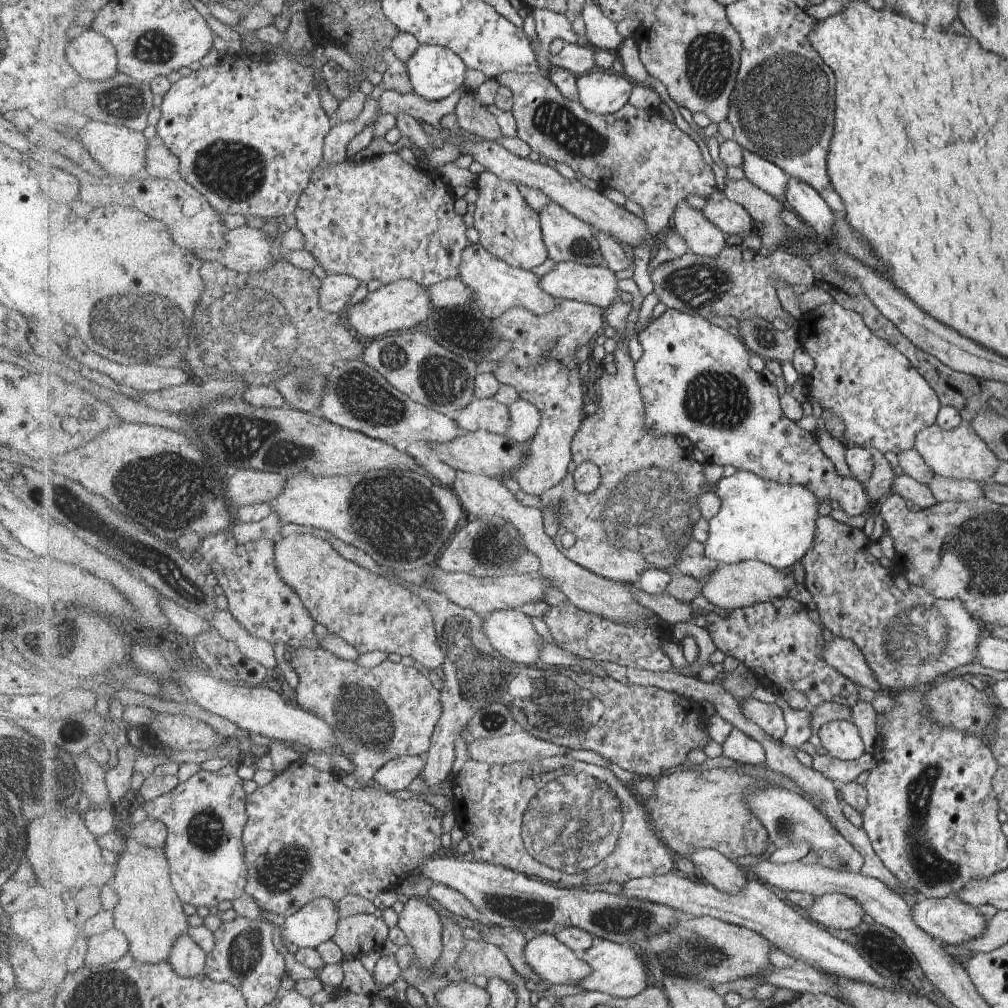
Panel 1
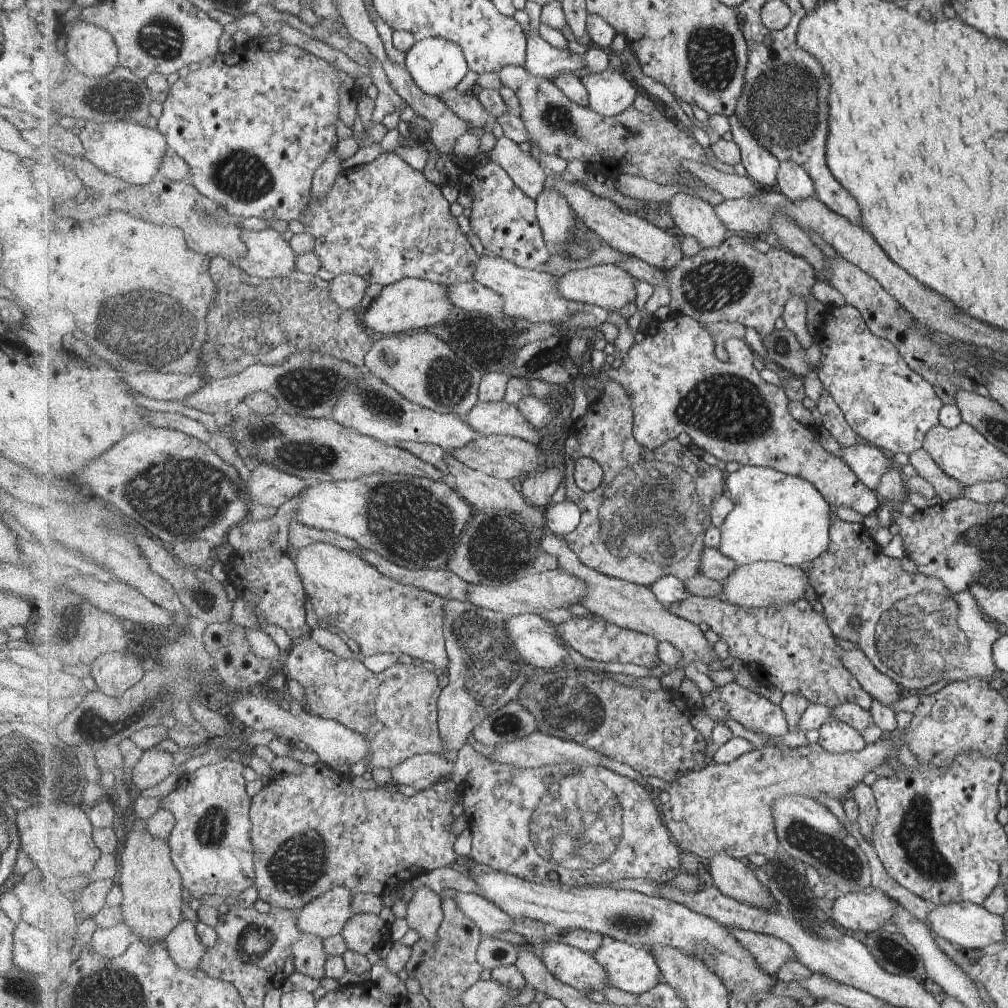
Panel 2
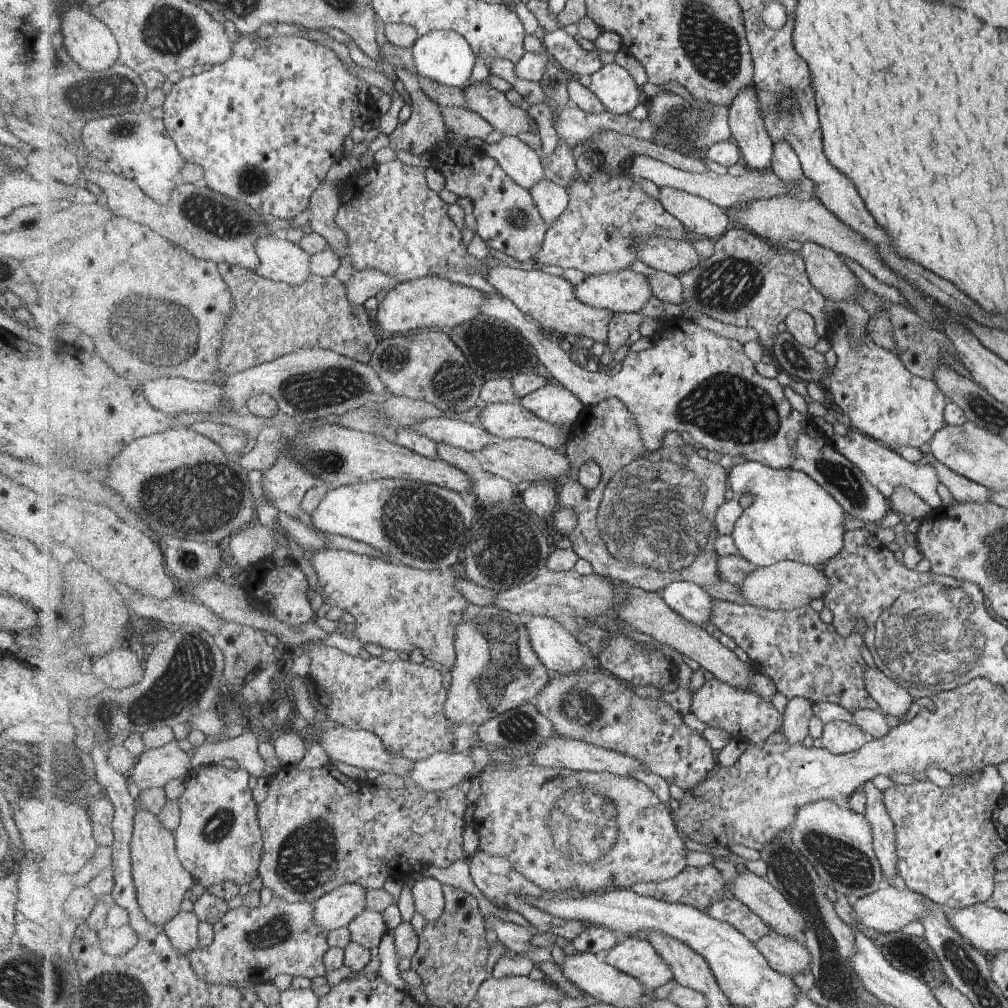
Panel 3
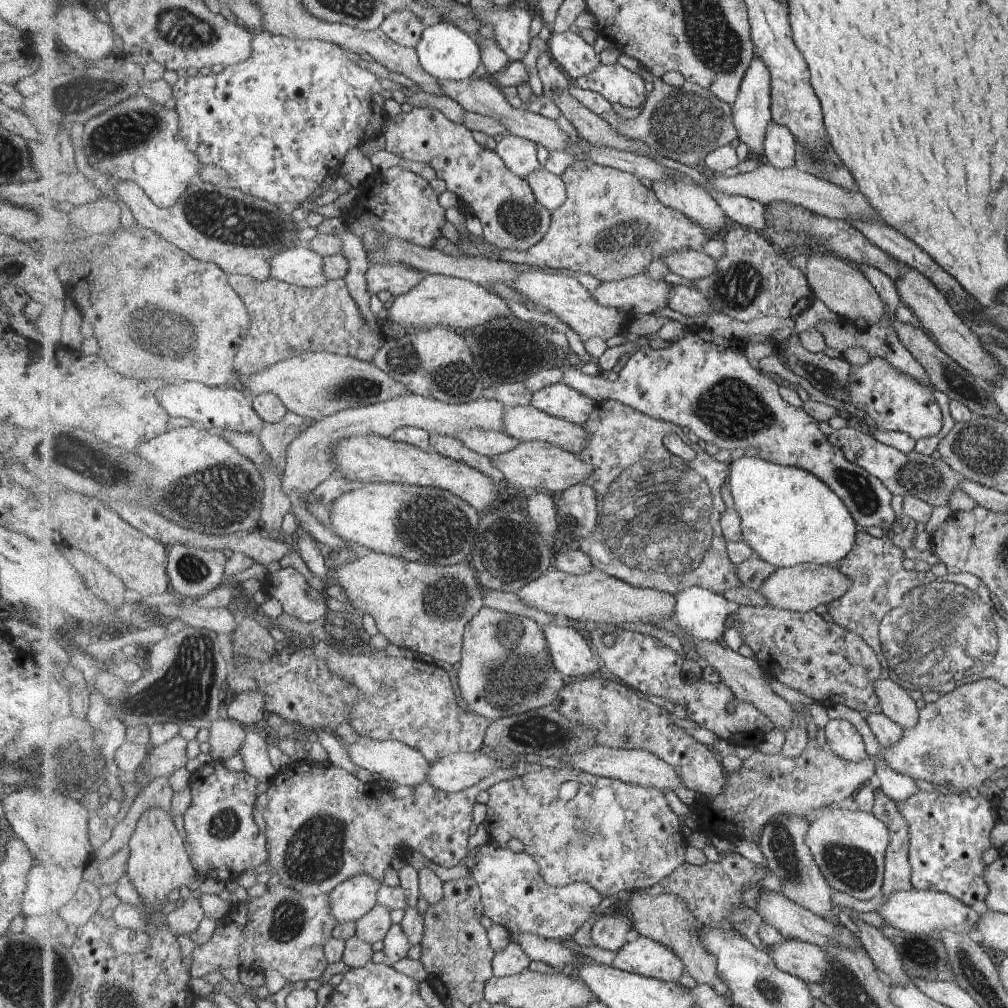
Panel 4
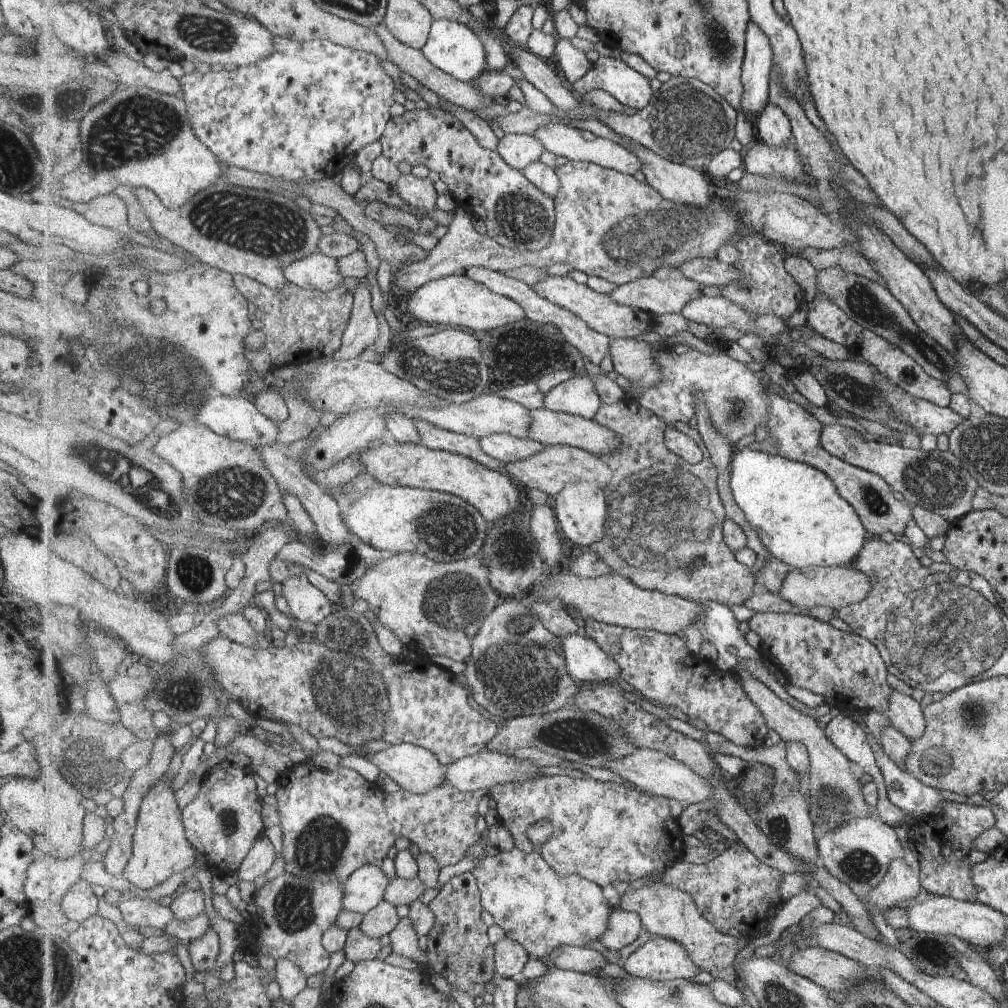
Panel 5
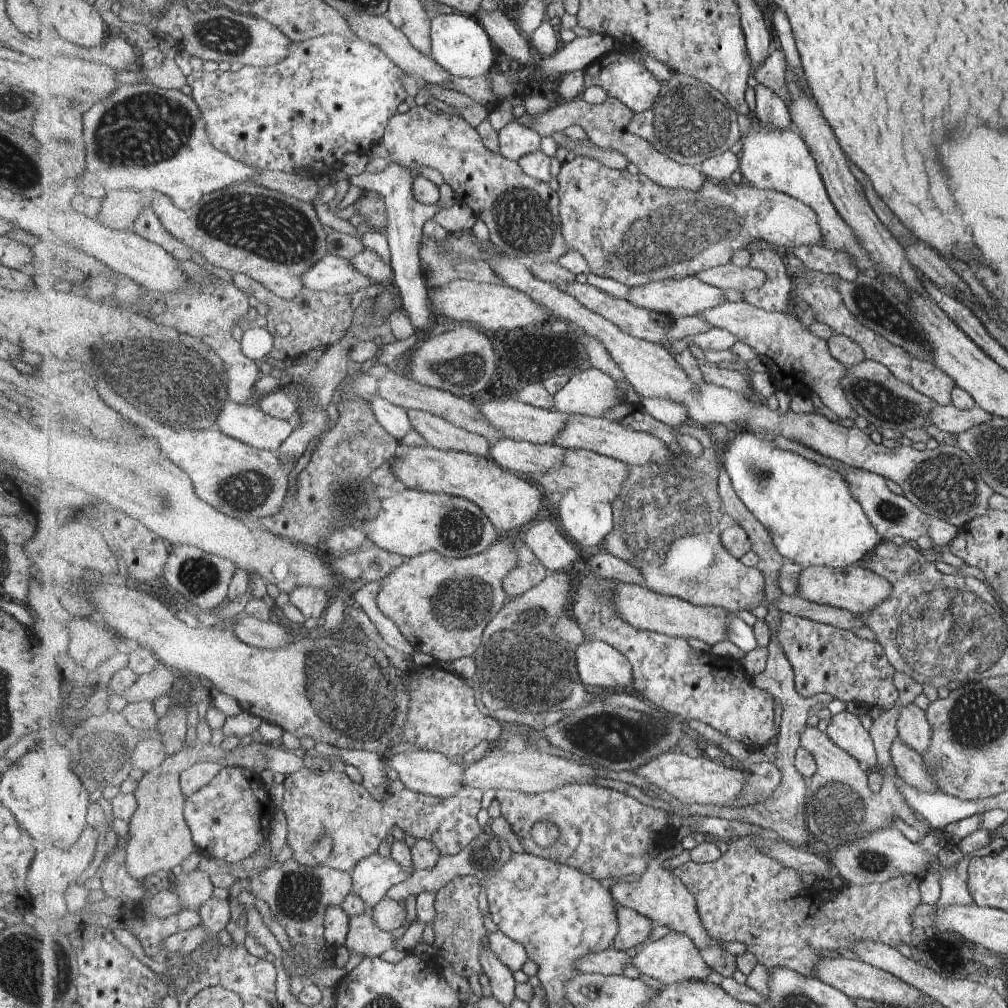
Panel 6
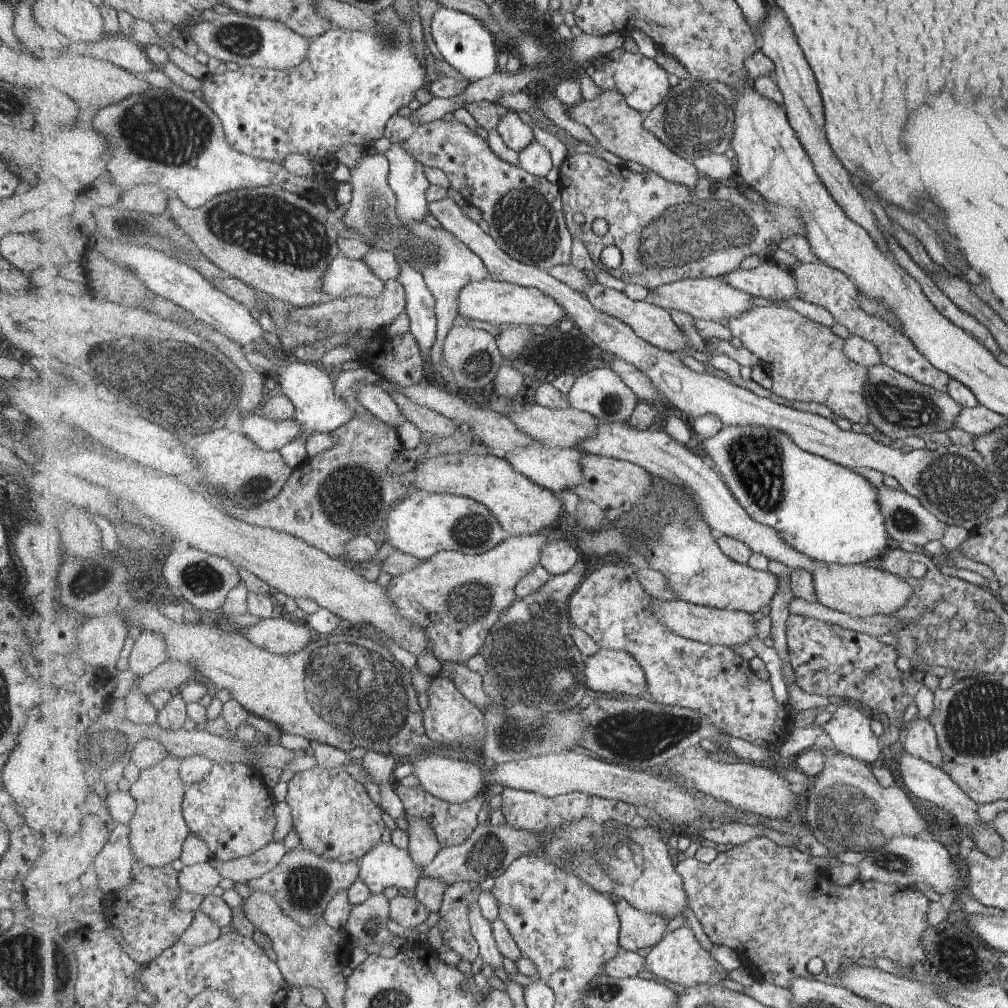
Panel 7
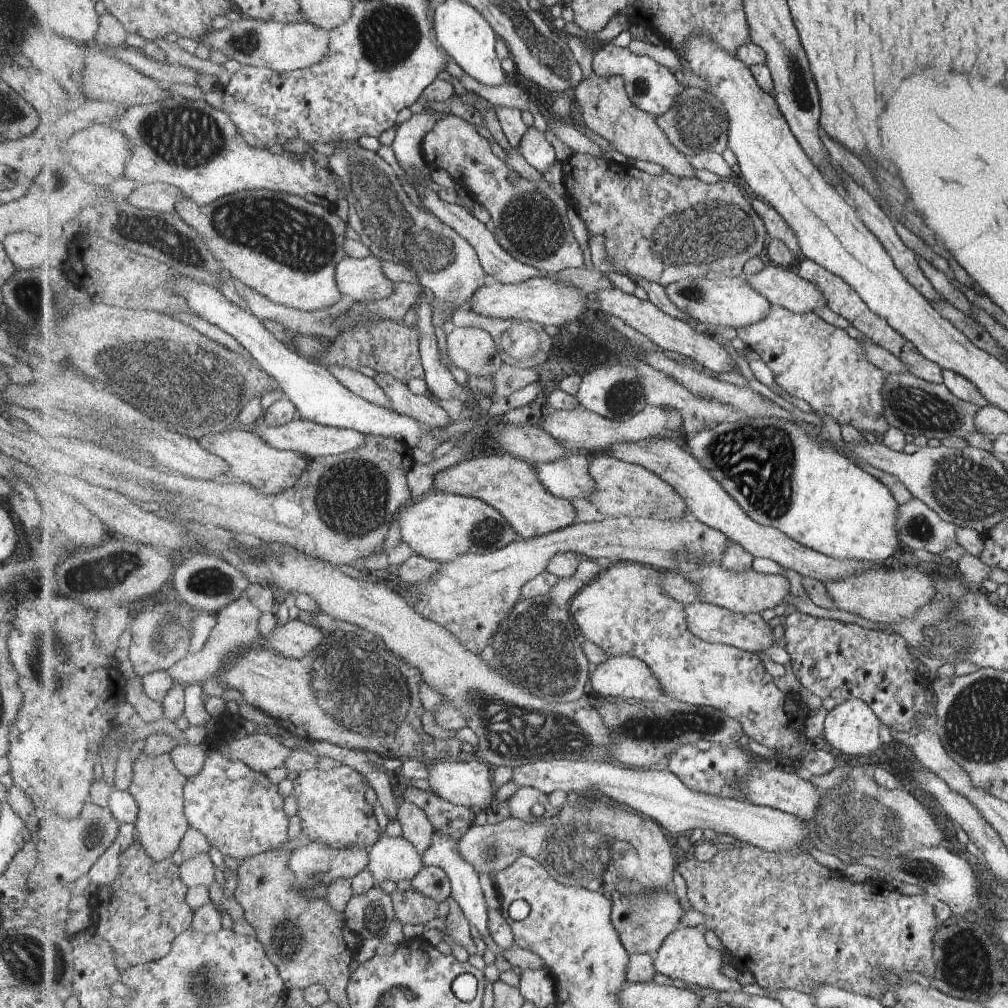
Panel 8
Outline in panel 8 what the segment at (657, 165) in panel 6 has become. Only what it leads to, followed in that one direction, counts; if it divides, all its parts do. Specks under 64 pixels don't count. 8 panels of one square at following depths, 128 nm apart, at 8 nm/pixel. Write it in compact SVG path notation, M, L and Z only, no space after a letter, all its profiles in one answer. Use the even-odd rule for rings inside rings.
M593 72L589 78L581 80L572 93L575 97L584 124L591 131L605 138L614 150L624 154L629 160L646 160L657 163L667 173L681 178L693 178L694 166L685 154L677 150L668 134L659 126L655 116L641 110L631 100L623 76L601 76Z

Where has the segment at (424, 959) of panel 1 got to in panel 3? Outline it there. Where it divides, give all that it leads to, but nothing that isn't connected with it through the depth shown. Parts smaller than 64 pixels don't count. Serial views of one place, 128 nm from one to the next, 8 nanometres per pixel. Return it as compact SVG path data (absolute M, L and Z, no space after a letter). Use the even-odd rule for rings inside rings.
M424 877L416 881L412 888L416 912L424 917L426 923L437 923L445 913L446 899L444 885L435 878Z

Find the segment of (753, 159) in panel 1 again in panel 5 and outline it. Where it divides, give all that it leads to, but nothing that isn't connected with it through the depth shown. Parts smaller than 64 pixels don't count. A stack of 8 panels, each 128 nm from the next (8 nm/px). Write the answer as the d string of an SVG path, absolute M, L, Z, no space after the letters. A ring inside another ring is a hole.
M755 20L748 22L746 36L746 60L743 66L743 110L749 120L755 121L761 110L769 104L771 90L769 80L774 66L774 50L769 36L757 26Z

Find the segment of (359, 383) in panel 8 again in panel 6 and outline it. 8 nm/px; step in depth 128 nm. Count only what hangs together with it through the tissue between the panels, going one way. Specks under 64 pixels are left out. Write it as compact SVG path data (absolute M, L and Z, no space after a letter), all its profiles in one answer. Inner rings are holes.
M375 396L368 403L387 432L401 443L412 428L412 422L406 409L381 398L381 396Z

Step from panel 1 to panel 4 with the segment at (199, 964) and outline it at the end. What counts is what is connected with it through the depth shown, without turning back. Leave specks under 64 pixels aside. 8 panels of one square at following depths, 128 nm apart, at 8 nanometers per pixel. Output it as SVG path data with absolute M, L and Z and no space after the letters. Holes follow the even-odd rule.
M196 894L184 903L178 903L177 908L166 915L171 931L176 936L189 936L189 934L197 932L205 917L206 914Z

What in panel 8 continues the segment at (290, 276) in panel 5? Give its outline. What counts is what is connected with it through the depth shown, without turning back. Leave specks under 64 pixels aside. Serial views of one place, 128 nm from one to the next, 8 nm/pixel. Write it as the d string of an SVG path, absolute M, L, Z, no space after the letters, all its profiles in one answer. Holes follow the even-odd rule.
M373 254L363 259L345 257L337 269L337 282L343 295L361 302L391 298L396 285L387 278L383 261Z

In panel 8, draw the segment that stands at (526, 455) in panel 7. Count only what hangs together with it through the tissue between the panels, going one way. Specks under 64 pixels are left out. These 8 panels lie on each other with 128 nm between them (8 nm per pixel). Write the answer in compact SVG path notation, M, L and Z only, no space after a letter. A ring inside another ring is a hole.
M584 452L571 454L565 458L559 458L555 462L547 464L534 464L537 468L539 480L545 484L547 490L550 490L555 496L574 501L580 498L589 500L589 497L595 492L595 480L589 474L589 460L585 458Z

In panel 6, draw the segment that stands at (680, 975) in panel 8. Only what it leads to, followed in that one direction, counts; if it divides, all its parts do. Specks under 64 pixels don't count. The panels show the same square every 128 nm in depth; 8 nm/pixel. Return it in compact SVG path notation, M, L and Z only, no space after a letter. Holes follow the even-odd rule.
M670 931L665 937L648 942L647 946L633 956L633 965L650 978L655 978L665 985L681 984L687 981L706 981L713 972L705 962L699 946L689 934Z

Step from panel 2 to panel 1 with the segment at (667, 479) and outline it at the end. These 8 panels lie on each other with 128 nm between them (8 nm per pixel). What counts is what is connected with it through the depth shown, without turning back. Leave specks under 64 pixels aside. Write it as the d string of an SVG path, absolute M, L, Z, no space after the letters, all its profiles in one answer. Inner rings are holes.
M617 300L613 306L610 306L606 310L606 320L608 325L615 327L618 332L618 338L616 339L617 349L613 352L617 372L616 374L603 374L600 378L600 401L598 402L598 408L595 413L586 416L583 426L579 428L579 432L574 438L572 445L573 460L571 460L570 469L565 477L565 480L563 480L561 484L555 486L555 488L547 490L545 494L541 494L541 496L527 494L523 489L516 492L516 496L517 500L519 500L521 504L525 504L525 506L533 506L533 508L539 508L543 512L545 512L545 510L549 510L549 508L553 508L554 513L559 514L559 512L561 512L563 516L567 516L567 520L565 520L565 522L558 527L558 531L554 536L554 541L557 548L573 560L574 563L577 562L577 564L580 564L583 568L596 572L603 577L609 577L613 581L629 582L638 585L638 580L641 578L641 574L643 574L645 570L667 570L668 568L671 570L672 568L676 572L676 566L677 562L679 562L679 558L683 558L683 552L685 552L685 549L689 546L689 543L695 540L695 538L693 538L693 528L695 528L695 524L703 518L703 510L699 508L699 498L701 498L703 494L707 494L715 490L716 484L709 484L709 482L707 482L705 472L703 472L703 464L699 464L699 460L693 456L692 448L681 448L681 446L677 444L676 436L664 436L657 438L657 436L651 436L651 434L645 430L645 422L643 422L643 420L645 420L645 402L643 402L641 388L639 388L639 383L637 382L635 376L634 362L631 360L631 356L629 356L628 346L627 348L623 346L623 334L625 332L625 328L627 328L627 318L629 318L631 310L633 310L633 302L625 302L625 300ZM583 462L593 462L597 464L602 472L601 484L592 494L583 494L583 492L579 492L579 490L577 490L574 474Z

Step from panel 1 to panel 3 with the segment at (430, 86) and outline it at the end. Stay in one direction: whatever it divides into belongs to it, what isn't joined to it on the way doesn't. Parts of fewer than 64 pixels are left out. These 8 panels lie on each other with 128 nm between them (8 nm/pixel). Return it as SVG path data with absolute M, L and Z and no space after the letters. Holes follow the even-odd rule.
M442 29L420 36L412 47L412 54L414 66L421 77L447 87L464 89L469 86L469 78L477 56L471 49L470 43L461 34Z

